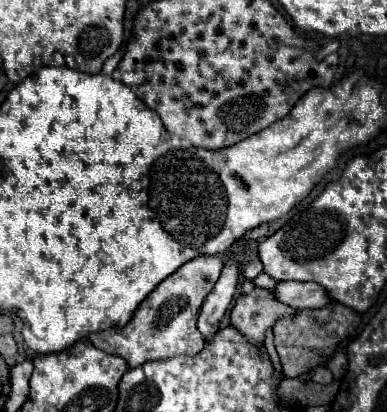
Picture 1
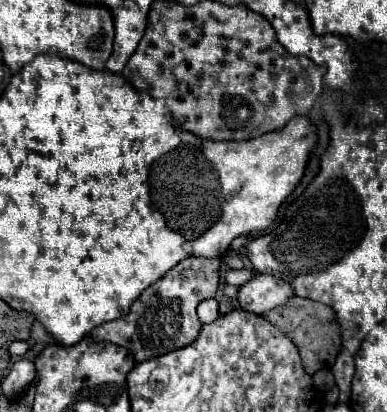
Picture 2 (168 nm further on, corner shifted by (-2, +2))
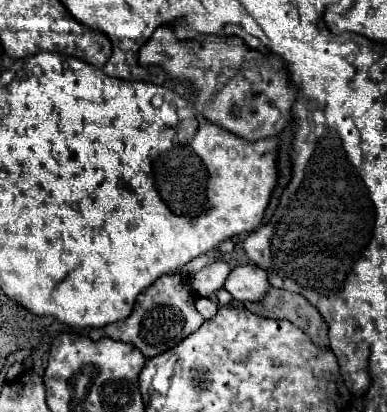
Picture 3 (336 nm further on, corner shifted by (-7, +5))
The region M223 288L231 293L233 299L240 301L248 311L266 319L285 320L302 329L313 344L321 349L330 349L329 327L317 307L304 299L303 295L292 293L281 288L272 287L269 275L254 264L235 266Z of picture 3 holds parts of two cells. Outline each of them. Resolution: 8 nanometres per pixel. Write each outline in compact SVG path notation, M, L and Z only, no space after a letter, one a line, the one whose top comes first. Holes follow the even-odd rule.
M254 264L235 266L223 288L231 293L233 299L246 302L257 302L272 289L269 275Z
M272 287L263 299L246 302L244 305L254 315L266 319L285 320L302 329L313 344L321 349L330 349L329 327L317 307L303 295Z

